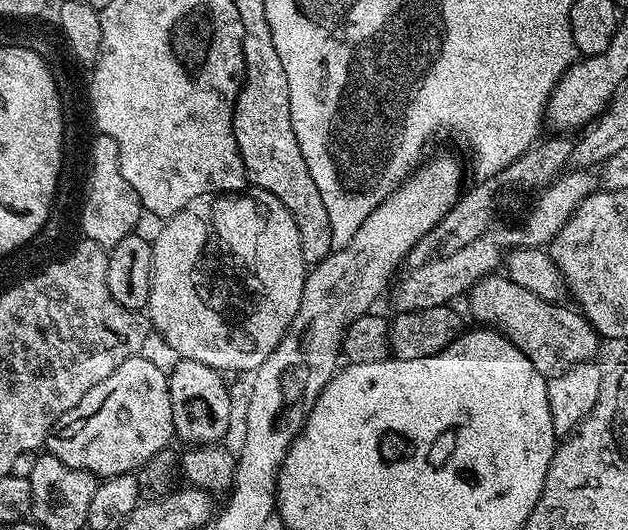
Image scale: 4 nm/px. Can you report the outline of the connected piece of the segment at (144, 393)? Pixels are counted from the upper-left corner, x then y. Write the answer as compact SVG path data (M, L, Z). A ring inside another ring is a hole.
M139 354L116 366L116 370L112 370L112 374L104 378L100 386L92 386L92 390L88 390L88 394L84 394L84 398L80 398L80 402L76 402L76 406L68 410L68 414L60 417L47 434L44 448L49 455L60 458L64 466L91 472L96 478L105 478L125 472L137 473L158 451L171 447L174 439L167 369L153 364L146 354Z

